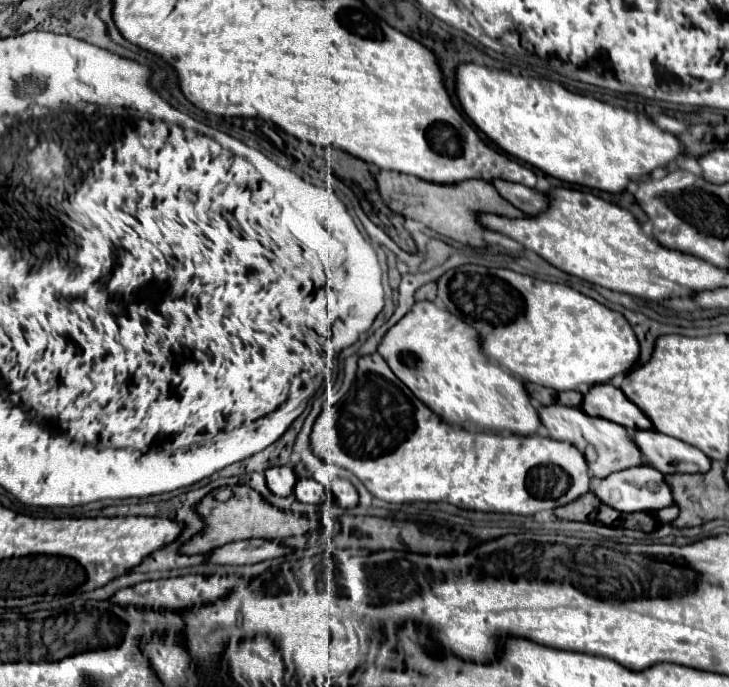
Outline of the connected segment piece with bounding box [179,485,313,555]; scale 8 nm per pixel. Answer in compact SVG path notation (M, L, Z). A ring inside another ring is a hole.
M235 485L235 487L219 487L213 489L209 495L205 495L199 503L195 503L193 511L201 517L201 521L205 523L203 531L197 533L195 537L191 537L189 541L185 541L181 545L181 553L183 555L203 555L215 547L221 547L225 543L231 541L241 541L241 539L287 539L293 535L301 535L305 531L311 529L311 521L303 515L295 515L295 513L285 513L277 507L271 507L269 503L265 503L259 493L255 493L251 487L247 485Z

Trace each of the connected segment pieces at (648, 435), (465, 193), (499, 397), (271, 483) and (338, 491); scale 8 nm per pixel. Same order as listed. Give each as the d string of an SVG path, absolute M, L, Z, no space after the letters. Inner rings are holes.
M653 429L635 431L633 443L643 455L643 463L667 473L703 473L709 469L709 457L699 449L681 443L675 437L657 433Z
M373 169L373 177L377 181L379 195L383 197L385 205L393 213L403 215L405 219L415 219L415 221L427 225L429 229L433 229L437 233L447 235L447 237L451 237L459 243L471 245L471 247L483 247L485 245L485 241L481 241L481 233L471 233L471 231L479 229L479 223L475 219L477 213L525 217L523 211L515 209L509 201L505 201L501 195L497 195L497 191L495 191L495 199L493 199L493 185L483 181L483 179L465 179L459 183L443 185L443 183L423 181L423 179L413 177L413 175L391 173L391 171L381 171L381 169Z
M417 301L415 307L385 333L379 349L383 359L389 363L391 371L415 393L419 401L423 401L433 413L437 413L447 423L481 423L485 429L497 431L513 431L521 435L533 435L541 425L537 411L533 409L529 395L521 381L517 381L511 373L487 361L487 357L479 351L479 343L475 343L475 331L467 327L461 319L455 319L445 307L431 301Z
M287 465L287 467L271 467L265 471L265 481L267 481L267 487L279 495L279 497L287 497L293 493L293 487L295 487L295 473L293 469Z
M335 479L331 485L331 493L335 495L339 507L343 507L343 509L351 509L359 501L355 487L347 479Z

